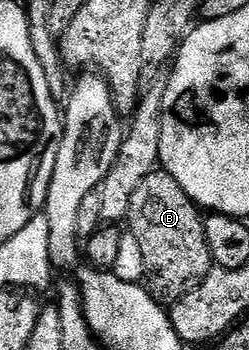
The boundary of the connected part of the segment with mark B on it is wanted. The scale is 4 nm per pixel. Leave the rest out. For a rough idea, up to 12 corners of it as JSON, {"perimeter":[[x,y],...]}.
{"perimeter":[[169,172],[143,178],[127,227],[171,306],[215,267],[202,209]]}

